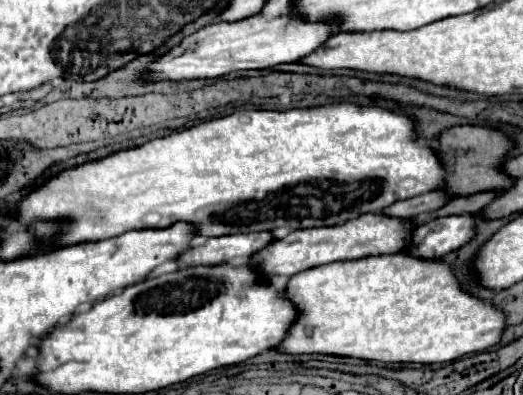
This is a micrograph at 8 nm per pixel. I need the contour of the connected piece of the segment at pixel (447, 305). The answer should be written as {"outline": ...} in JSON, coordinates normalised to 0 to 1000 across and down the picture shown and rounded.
{"outline":[[[778,641],[648,661],[587,681],[549,711],[545,752],[560,762],[568,813],[556,823],[556,838],[549,838],[549,858],[541,858],[526,889],[553,899],[644,899],[721,914],[732,924],[836,924],[862,919],[897,894],[916,894],[950,873],[969,828],[966,797],[954,782],[885,737],[855,666],[832,656],[805,661]]]}

